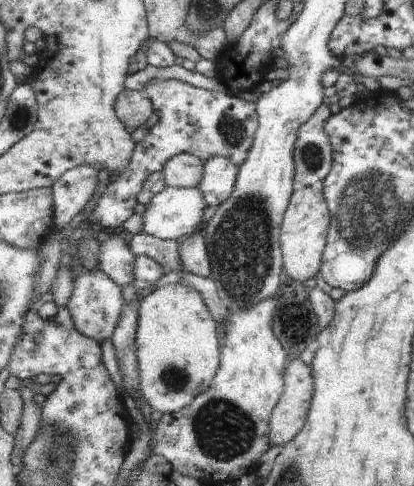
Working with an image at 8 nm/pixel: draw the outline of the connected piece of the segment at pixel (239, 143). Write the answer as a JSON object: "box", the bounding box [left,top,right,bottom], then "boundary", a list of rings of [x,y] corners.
{"box":[90,79,260,229],"boundary":[[[153,79],[144,89],[154,101],[159,123],[150,129],[150,136],[137,145],[130,169],[113,178],[98,201],[90,220],[99,229],[118,229],[136,213],[136,205],[144,185],[152,175],[164,172],[167,164],[181,154],[194,154],[208,162],[212,157],[225,156],[242,167],[250,158],[260,129],[258,102],[246,101],[225,91],[208,91],[176,79]]]}

